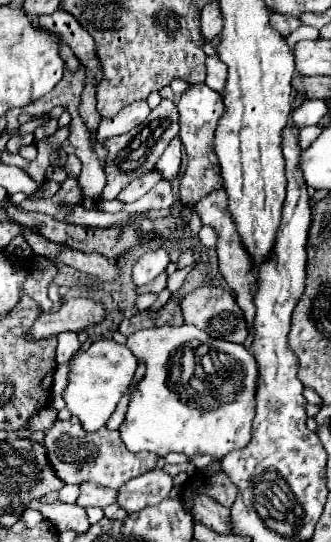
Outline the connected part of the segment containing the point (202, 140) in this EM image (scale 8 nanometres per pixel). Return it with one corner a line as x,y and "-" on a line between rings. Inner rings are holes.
197,83
191,85
191,89
179,97
177,109
179,109
179,125
181,125
179,137
187,151
187,169
179,177
177,199
181,201
181,205
195,205
209,193
223,189
221,165
215,153
215,129
225,113
225,103
217,91
209,89
205,83

